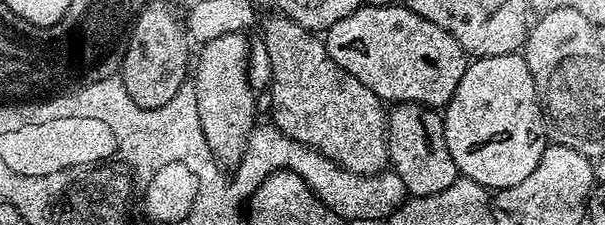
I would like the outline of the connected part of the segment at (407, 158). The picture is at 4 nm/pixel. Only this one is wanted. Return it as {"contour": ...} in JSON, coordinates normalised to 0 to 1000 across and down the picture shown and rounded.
{"contour":[[[661,458],[645,480],[640,520],[640,702],[645,756],[656,769],[664,844],[679,876],[729,858],[760,787],[759,742],[749,716],[732,604],[731,507],[693,458]]]}

